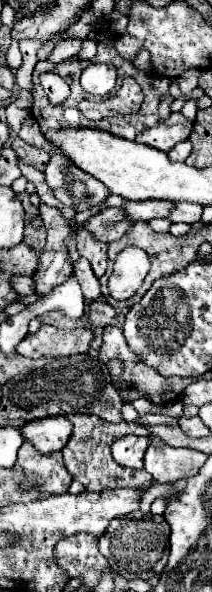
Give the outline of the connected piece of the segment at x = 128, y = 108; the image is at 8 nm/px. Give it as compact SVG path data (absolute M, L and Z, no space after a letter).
M125 76L116 96L112 96L110 100L104 100L104 102L82 100L80 112L90 120L126 116L126 114L136 114L142 100L144 100L144 94L138 86L138 82L130 76Z

